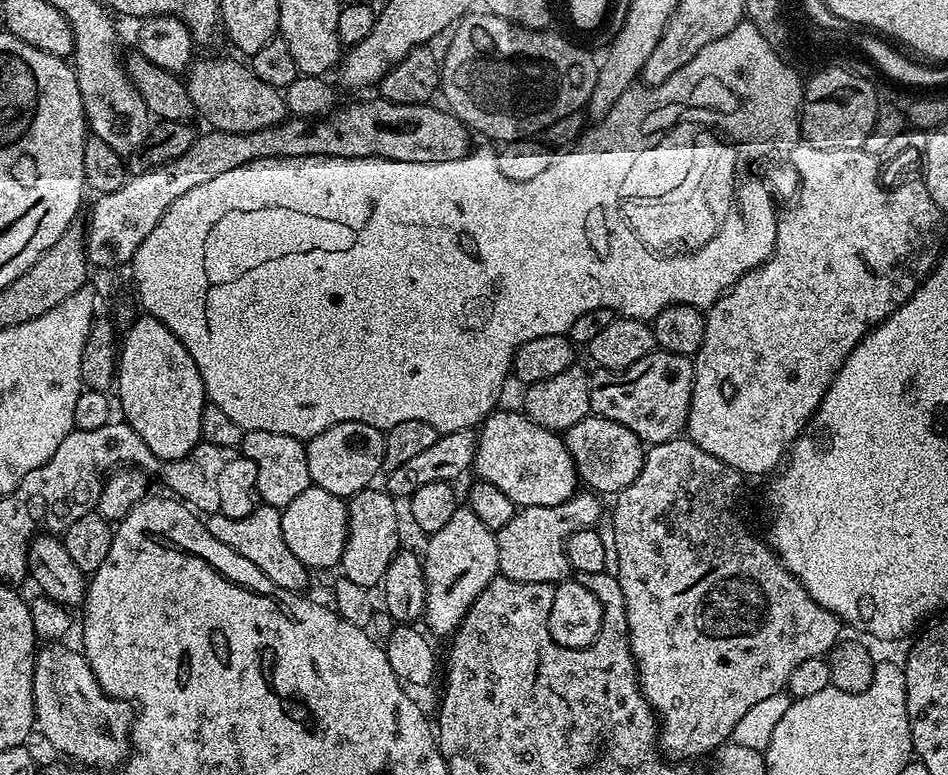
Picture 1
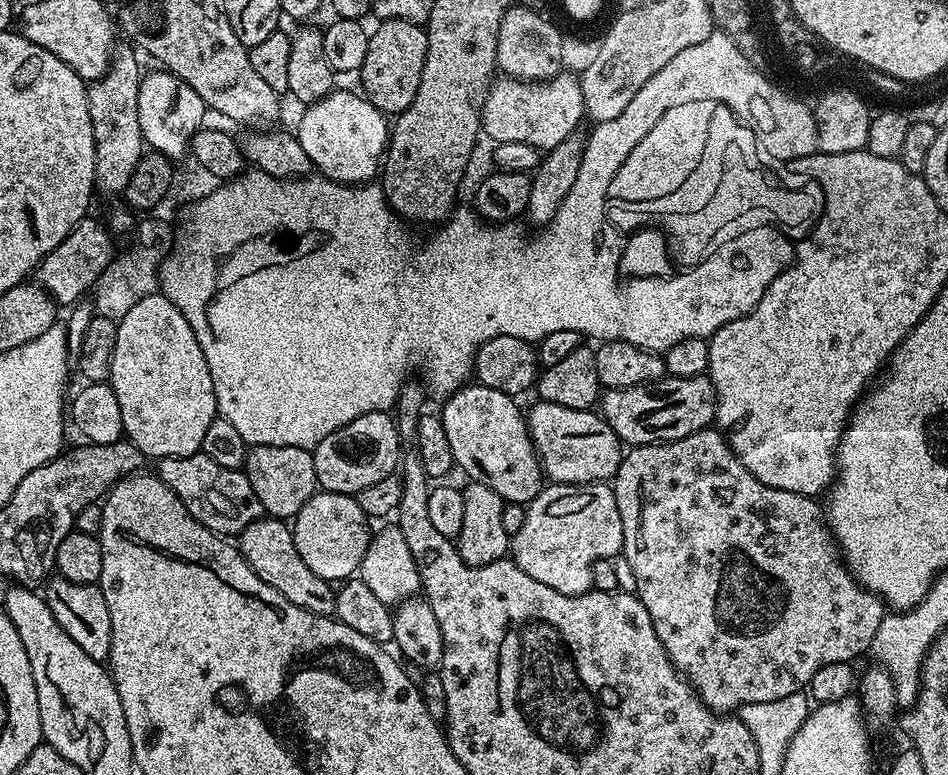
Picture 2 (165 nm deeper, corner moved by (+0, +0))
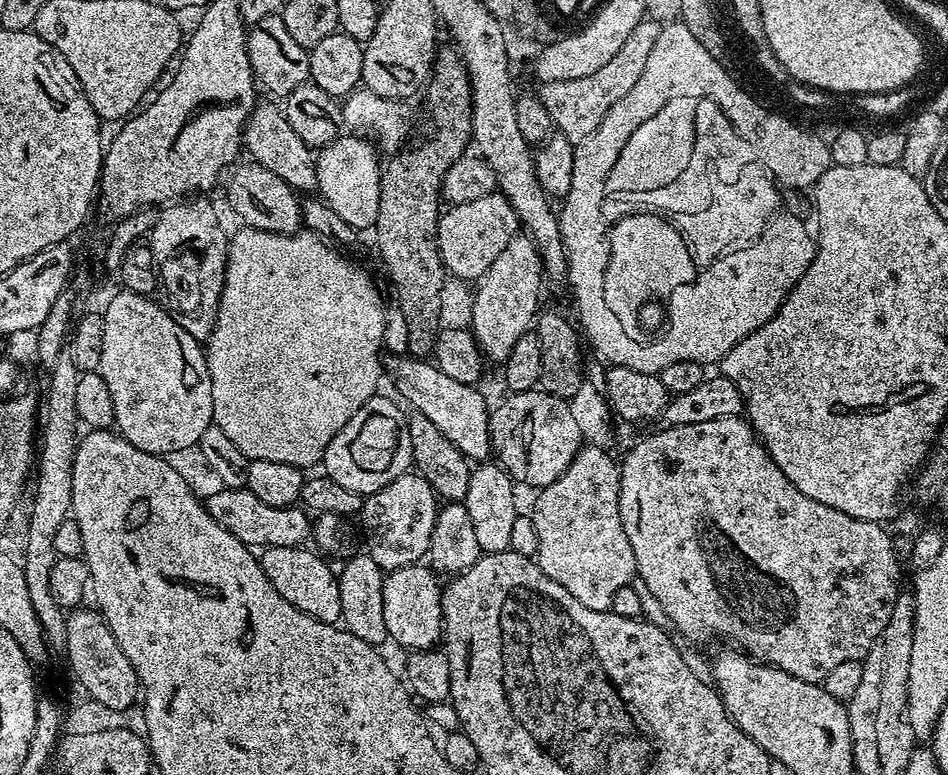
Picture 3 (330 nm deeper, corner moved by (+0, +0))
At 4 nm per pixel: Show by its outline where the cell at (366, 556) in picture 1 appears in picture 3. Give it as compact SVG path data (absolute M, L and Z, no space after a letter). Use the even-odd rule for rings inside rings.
M415 563L389 571L383 577L382 616L388 638L407 650L432 650L441 643L444 615L440 605L441 581L431 567Z

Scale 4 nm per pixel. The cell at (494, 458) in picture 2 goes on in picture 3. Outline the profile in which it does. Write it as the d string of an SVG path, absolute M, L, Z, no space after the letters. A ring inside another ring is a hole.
M407 354L401 356L401 360L392 364L392 380L396 383L397 392L395 395L409 409L426 414L426 418L430 418L430 422L434 422L434 426L438 426L438 430L442 430L442 434L446 434L446 438L450 438L450 442L454 442L454 446L458 446L458 450L469 461L487 461L492 452L488 429L490 404L484 401L479 387L463 384L442 374L442 370L427 359Z

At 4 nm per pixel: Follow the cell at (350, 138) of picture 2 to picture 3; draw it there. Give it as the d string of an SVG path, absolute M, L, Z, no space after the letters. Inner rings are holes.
M340 134L327 146L319 149L318 155L315 157L316 192L322 197L324 203L330 206L330 210L334 210L334 214L338 214L338 218L342 218L342 222L346 222L354 230L371 229L378 218L378 194L380 193L382 160L376 157L375 151L377 152L377 149L374 147L373 141L363 135Z

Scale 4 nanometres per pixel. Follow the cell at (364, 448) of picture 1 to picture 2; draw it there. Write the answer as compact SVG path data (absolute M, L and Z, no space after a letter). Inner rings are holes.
M371 412L354 418L346 426L326 434L318 446L311 449L314 458L317 485L325 492L355 494L382 482L382 478L393 475L402 464L402 432L388 412Z

